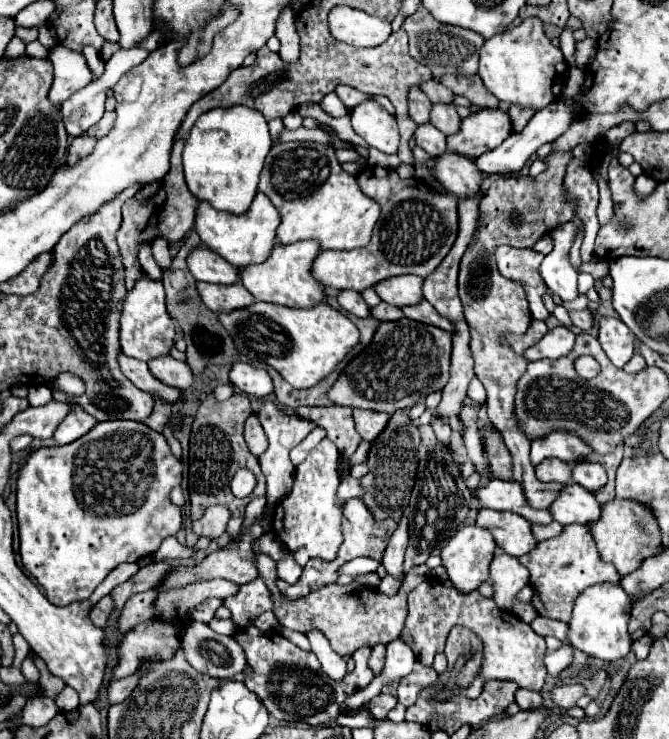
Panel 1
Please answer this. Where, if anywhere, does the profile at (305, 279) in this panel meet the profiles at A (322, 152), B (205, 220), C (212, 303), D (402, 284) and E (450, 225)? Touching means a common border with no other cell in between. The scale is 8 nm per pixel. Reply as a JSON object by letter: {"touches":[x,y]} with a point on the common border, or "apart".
{"A":{"touches":[302,240]},"B":{"touches":[260,262]},"C":{"touches":[248,290]},"D":"apart","E":{"touches":[313,273]}}

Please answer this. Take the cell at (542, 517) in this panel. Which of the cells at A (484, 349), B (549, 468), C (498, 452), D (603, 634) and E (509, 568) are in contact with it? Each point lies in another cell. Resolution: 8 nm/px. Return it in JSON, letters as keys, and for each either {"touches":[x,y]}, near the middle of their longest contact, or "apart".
{"A":{"touches":[524,494]},"B":"apart","C":{"touches":[501,479]},"D":"apart","E":"apart"}

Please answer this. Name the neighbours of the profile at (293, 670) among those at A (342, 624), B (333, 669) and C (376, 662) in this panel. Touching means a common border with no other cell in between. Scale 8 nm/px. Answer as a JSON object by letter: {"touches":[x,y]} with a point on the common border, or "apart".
{"A":{"touches":[361,646]},"B":{"touches":[323,669]},"C":{"touches":[369,665]}}

